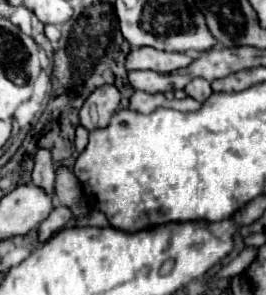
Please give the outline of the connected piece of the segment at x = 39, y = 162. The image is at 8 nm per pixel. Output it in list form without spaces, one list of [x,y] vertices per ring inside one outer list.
[[[39,150],[35,156],[33,184],[41,186],[49,196],[55,192],[55,168],[51,164],[51,152],[49,150]]]

